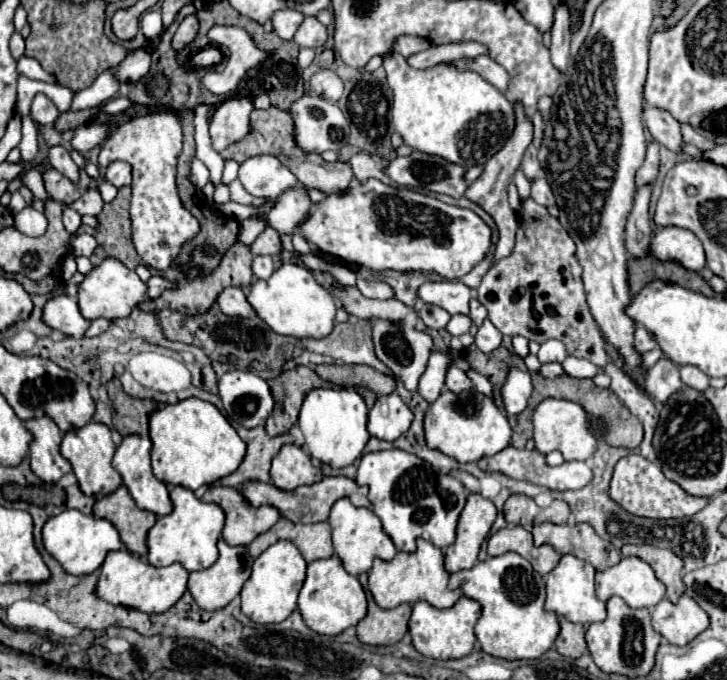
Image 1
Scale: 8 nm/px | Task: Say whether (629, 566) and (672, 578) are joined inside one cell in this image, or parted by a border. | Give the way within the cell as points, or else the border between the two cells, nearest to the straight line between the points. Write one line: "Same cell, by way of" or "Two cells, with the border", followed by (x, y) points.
Two cells, with the border (623, 556), (640, 557), (640, 559), (646, 561), (654, 569), (656, 577), (666, 586), (666, 598)

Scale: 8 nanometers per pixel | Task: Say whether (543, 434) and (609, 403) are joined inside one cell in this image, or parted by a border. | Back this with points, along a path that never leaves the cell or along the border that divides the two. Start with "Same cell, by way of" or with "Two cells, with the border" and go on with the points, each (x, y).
Two cells, with the border (556, 398), (575, 401), (578, 405), (581, 405), (587, 417), (587, 426), (589, 426), (589, 430), (597, 438)

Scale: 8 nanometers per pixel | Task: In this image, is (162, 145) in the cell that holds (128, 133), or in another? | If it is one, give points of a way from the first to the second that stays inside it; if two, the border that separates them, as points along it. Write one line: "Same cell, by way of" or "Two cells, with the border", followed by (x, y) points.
Same cell, by way of (143, 144)

